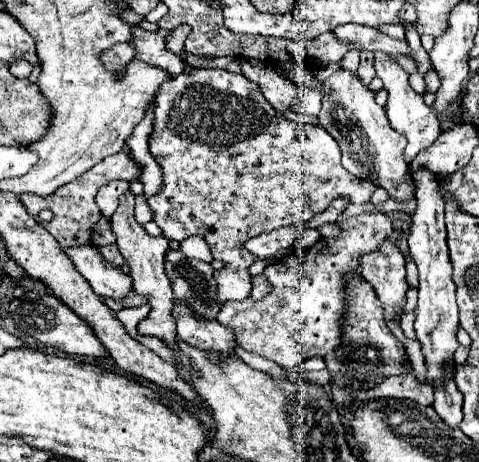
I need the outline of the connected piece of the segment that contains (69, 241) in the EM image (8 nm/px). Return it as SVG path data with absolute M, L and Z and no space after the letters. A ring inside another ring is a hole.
M120 152L120 154L112 154L108 156L104 162L98 162L96 166L92 166L90 170L86 170L80 178L72 180L70 184L62 186L60 190L56 190L52 196L46 196L46 198L40 198L40 196L32 196L32 194L24 194L20 200L22 204L26 206L28 214L38 220L40 226L44 226L56 240L58 244L62 246L62 250L66 248L76 248L76 246L84 246L84 244L92 244L92 232L94 232L94 224L100 220L100 210L96 206L96 192L100 190L100 186L104 186L106 182L112 182L112 180L126 180L126 182L134 182L134 180L140 180L140 168L138 164L130 158L128 152ZM40 210L52 210L54 212L54 218L50 222L42 222L38 218L38 212Z

